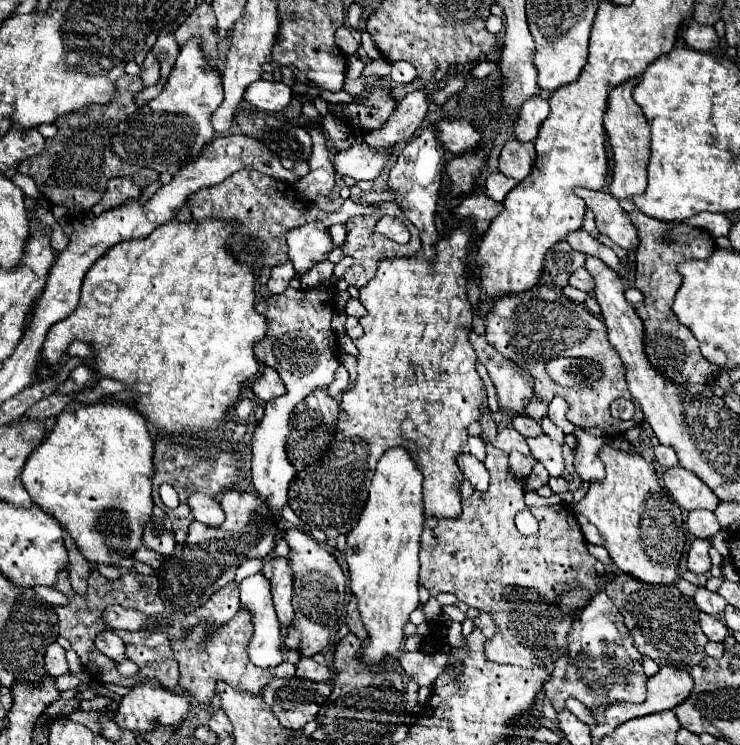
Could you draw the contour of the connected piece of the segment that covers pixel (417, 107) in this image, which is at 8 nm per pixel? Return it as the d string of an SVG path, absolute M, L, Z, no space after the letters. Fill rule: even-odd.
M427 87L411 91L409 95L405 95L405 99L401 99L399 107L381 129L375 129L373 133L367 133L363 137L365 143L369 143L371 147L387 147L395 143L405 143L421 127L427 109L429 109Z

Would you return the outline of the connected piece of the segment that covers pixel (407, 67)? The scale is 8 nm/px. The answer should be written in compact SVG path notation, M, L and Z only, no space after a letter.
M395 61L393 71L391 71L391 79L397 83L403 83L403 85L409 85L417 79L417 69L407 61Z

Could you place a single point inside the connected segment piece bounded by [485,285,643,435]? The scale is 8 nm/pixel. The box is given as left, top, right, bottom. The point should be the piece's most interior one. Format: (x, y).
(531, 328)

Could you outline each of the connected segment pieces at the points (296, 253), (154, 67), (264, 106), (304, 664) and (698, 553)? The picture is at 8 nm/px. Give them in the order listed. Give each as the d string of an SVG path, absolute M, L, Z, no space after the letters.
M319 221L291 229L287 233L287 245L289 245L289 259L293 261L297 275L303 275L315 263L325 261L327 255L335 249L329 229Z
M147 51L147 57L145 57L143 65L141 65L141 79L143 79L143 83L147 87L155 85L157 79L159 79L159 61L153 55L153 51Z
M259 79L251 83L245 91L245 101L251 103L253 107L261 111L271 111L271 113L281 113L293 97L293 91L281 83L281 81L267 81Z
M301 657L299 663L297 663L295 675L303 677L303 679L309 679L309 681L315 681L315 683L321 683L321 681L329 681L333 671L329 667L325 667L325 665L319 665L317 661L313 661L309 657L307 659Z
M695 539L689 547L689 557L687 557L687 567L693 573L707 573L711 569L711 559L709 559L709 547L711 543L705 539Z

